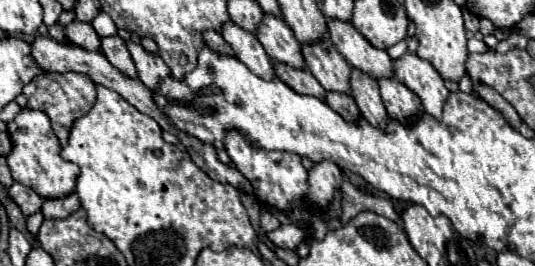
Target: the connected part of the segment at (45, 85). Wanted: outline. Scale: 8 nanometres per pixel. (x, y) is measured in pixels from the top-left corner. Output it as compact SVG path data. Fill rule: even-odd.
M44 73L34 81L30 81L22 93L28 97L30 109L40 109L50 117L52 129L60 145L68 143L68 133L72 123L80 119L84 113L88 113L96 103L96 85L90 77L84 77L82 73Z

